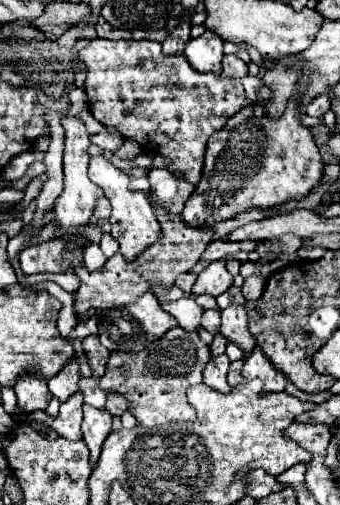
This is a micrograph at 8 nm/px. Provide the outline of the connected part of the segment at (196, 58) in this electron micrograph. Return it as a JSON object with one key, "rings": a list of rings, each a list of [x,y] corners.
{"rings":[[[205,31],[201,37],[191,39],[185,47],[185,55],[193,69],[207,73],[221,73],[221,59],[223,59],[223,41],[217,33]]]}

